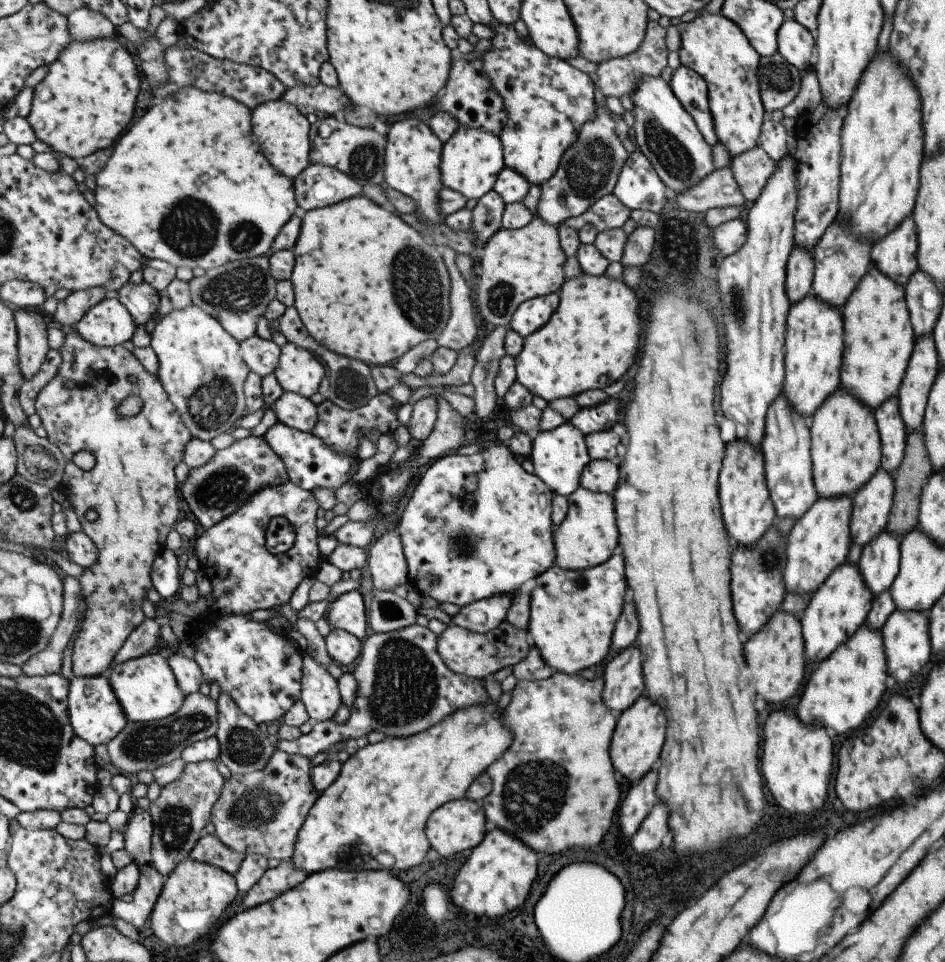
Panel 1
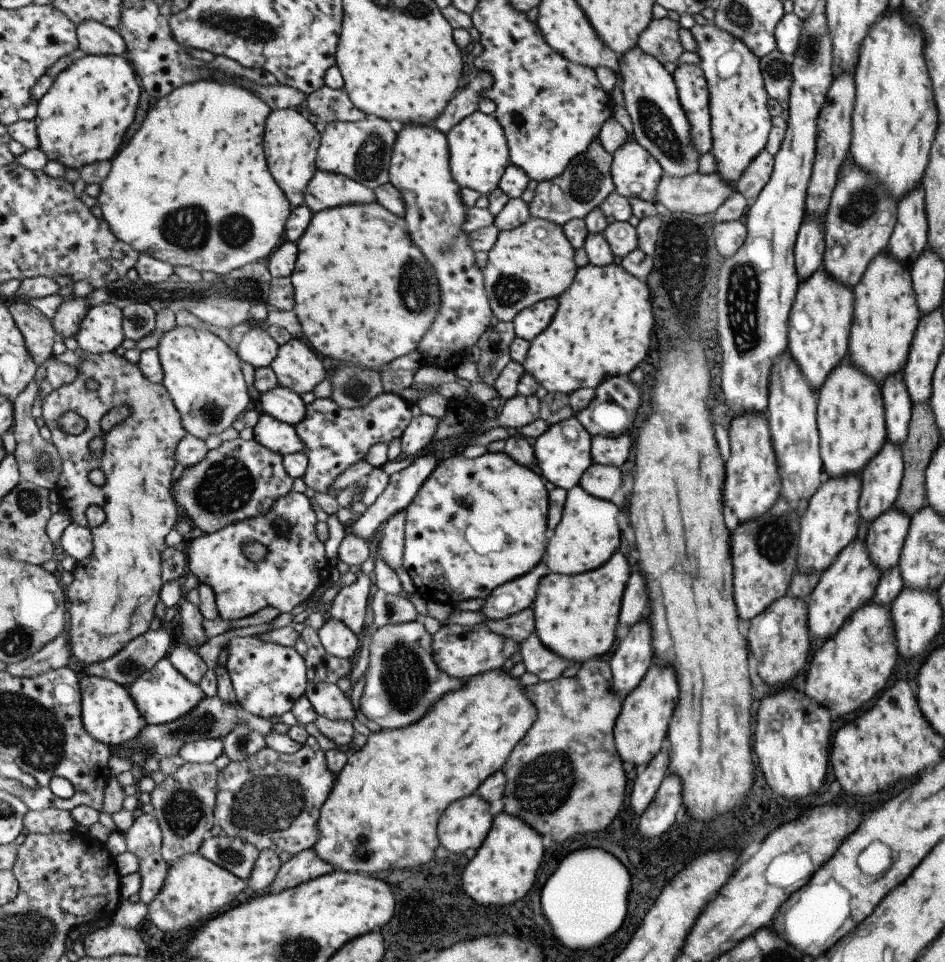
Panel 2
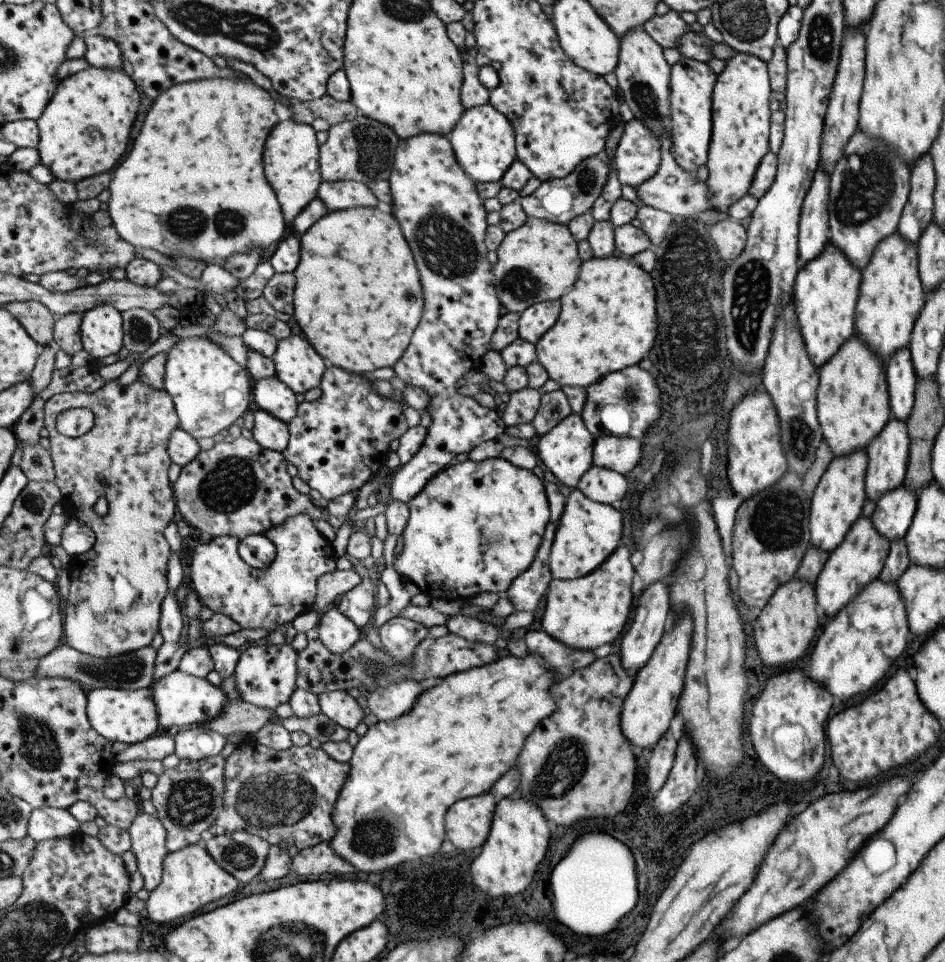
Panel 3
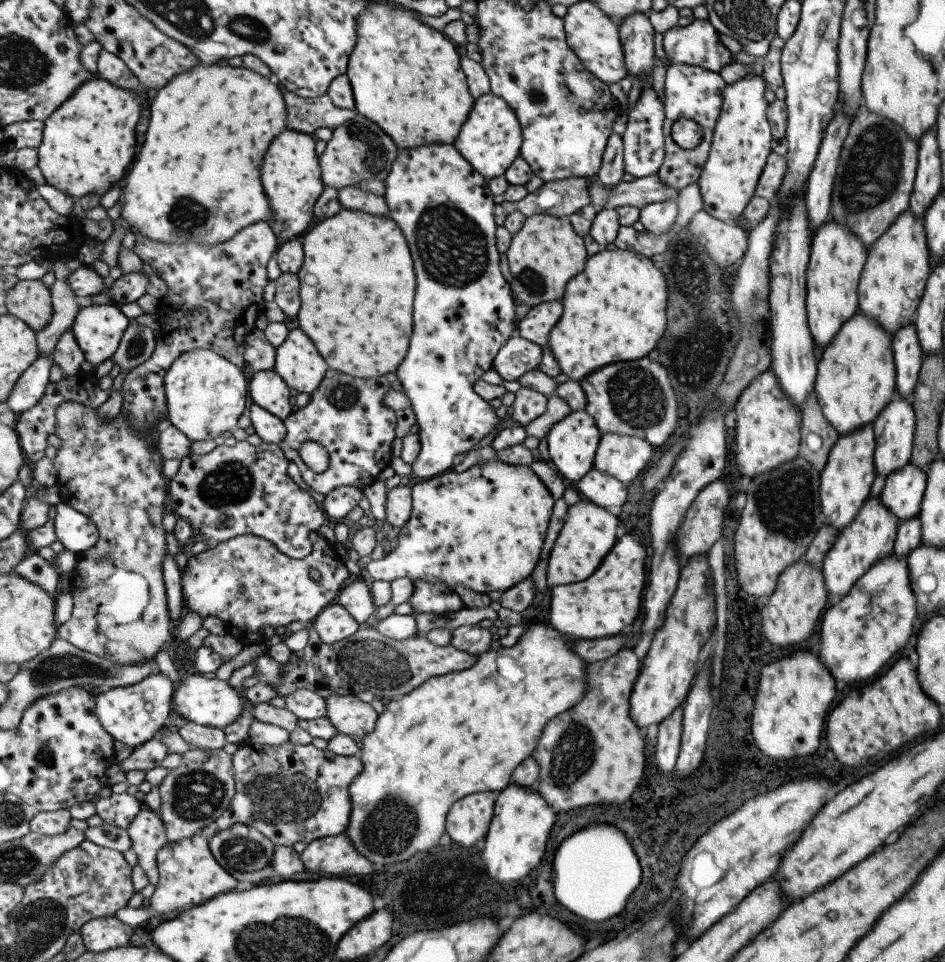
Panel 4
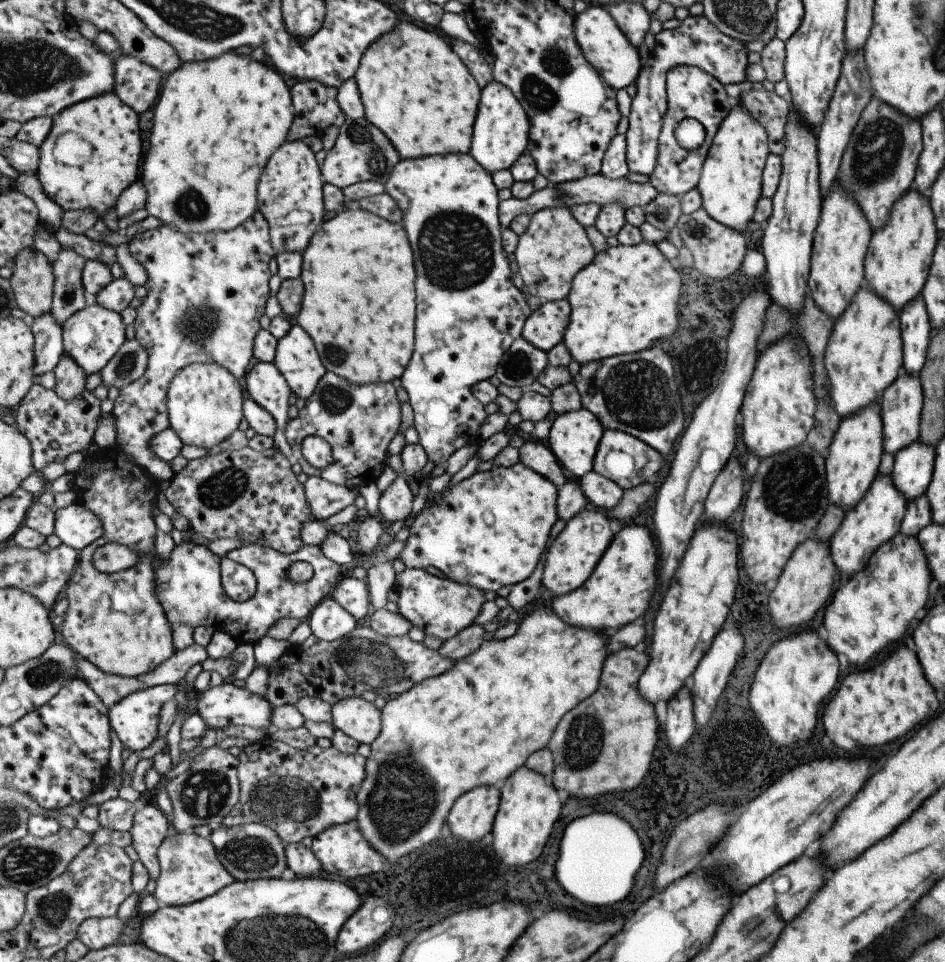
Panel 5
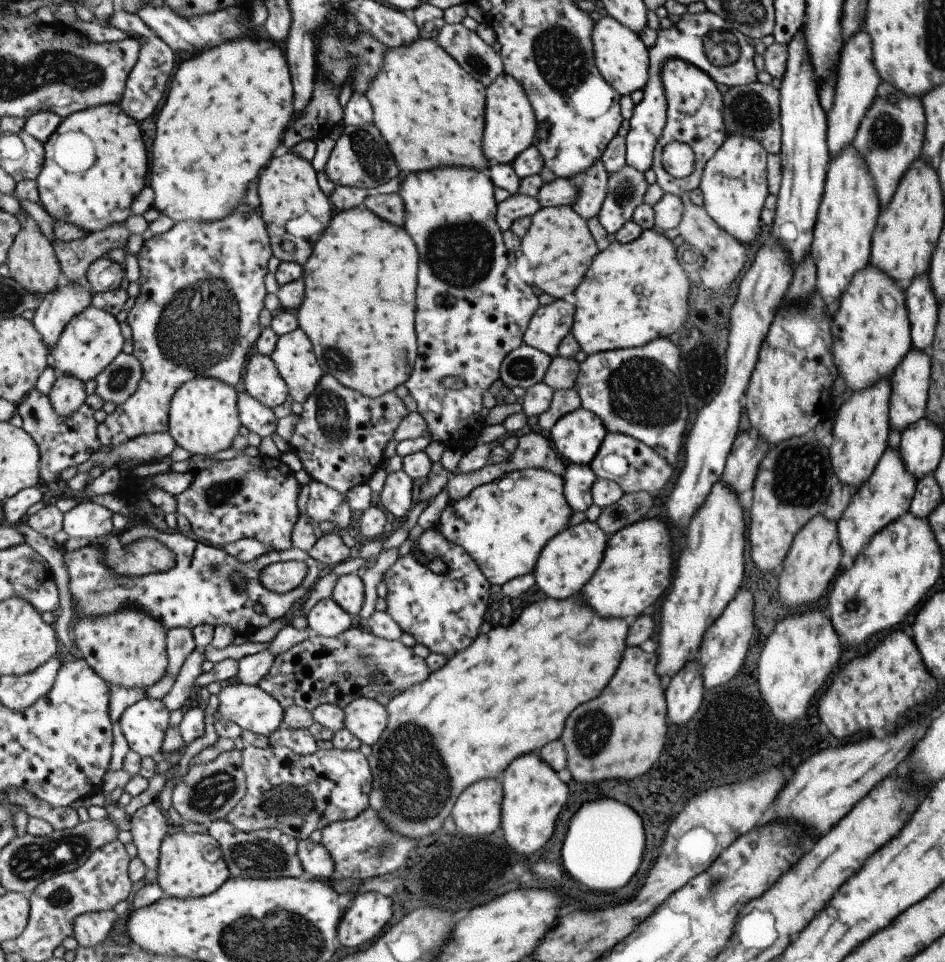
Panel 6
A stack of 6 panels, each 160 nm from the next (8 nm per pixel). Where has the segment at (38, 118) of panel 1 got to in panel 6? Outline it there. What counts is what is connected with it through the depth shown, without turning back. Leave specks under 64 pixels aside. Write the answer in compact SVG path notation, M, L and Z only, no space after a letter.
M120 104L99 105L64 119L57 132L45 143L46 162L37 180L40 204L54 216L56 222L68 222L86 233L94 233L113 225L122 225L134 214L133 202L148 185L149 174L149 154L139 125L138 120L129 116Z

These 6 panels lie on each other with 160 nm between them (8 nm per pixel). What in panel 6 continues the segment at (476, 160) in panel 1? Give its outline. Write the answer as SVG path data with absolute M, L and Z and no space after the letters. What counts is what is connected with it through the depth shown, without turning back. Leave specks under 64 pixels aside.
M503 73L487 89L486 132L484 133L484 151L490 164L513 164L514 160L534 144L538 134L538 117L534 104L520 80Z

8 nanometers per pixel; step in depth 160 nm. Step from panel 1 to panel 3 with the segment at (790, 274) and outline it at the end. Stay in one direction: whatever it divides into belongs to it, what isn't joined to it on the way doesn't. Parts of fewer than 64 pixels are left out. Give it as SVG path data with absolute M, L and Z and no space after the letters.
M821 167L815 169L811 184L802 200L796 240L798 269L813 260L829 240L828 180L828 174Z

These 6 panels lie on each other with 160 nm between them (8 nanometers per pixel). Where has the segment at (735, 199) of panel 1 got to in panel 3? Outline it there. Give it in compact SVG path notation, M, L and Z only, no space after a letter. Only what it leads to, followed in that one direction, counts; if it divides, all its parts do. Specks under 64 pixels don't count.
M667 131L664 134L660 136L660 165L651 178L634 186L637 198L643 205L662 210L675 217L691 216L692 214L709 210L710 204L706 197L706 184L698 181L694 174L686 173L676 165L670 151L672 138Z

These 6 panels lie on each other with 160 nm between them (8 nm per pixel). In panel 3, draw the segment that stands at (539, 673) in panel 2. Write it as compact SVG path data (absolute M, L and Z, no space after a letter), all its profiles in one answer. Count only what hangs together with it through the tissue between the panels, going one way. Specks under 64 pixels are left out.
M539 626L528 630L524 638L528 652L543 655L559 673L578 671L596 659L595 652L567 646Z

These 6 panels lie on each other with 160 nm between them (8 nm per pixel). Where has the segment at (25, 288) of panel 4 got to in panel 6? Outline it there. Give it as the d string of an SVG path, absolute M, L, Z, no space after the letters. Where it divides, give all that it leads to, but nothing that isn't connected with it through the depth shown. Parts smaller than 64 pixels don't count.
M25 212L15 216L18 217L19 222L22 224L22 230L19 231L8 255L7 265L10 276L36 295L43 295L45 298L49 291L57 289L61 281L63 281L62 264L53 242L42 231L38 220Z

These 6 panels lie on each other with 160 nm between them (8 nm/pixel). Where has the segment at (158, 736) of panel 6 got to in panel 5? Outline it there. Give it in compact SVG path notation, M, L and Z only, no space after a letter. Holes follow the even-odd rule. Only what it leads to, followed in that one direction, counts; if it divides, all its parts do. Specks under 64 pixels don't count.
M239 642L239 646L231 656L215 660L207 659L202 663L203 669L210 672L217 671L224 680L241 678L246 681L256 667L256 654L254 645L249 642ZM185 679L180 680L178 683L159 685L146 691L133 693L113 708L110 708L111 726L122 740L124 746L135 752L141 752L141 750L149 748L159 736L164 704L173 699L177 692L185 692L186 688L187 683Z

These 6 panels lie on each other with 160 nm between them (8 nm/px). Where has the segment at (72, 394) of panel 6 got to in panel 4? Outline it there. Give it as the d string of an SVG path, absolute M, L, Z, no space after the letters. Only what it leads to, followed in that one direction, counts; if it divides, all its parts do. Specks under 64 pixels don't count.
M72 330L61 337L52 355L56 364L62 368L65 379L73 379L83 372L83 363L87 362L86 353L79 346Z

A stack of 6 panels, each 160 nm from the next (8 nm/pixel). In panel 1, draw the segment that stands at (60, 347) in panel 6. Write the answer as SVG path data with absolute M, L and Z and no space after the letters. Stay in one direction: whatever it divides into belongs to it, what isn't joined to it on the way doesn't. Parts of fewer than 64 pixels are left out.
M111 298L97 304L74 330L95 346L113 347L132 341L138 327L135 318L120 300Z

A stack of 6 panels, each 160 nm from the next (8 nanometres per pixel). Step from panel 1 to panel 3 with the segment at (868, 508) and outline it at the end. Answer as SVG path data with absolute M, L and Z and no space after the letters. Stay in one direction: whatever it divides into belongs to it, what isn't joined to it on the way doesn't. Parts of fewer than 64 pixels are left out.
M890 417L879 431L865 446L867 466L864 476L864 491L868 499L876 500L888 490L901 485L906 471L906 462L908 459L909 437L906 429L906 421L900 421L898 418Z

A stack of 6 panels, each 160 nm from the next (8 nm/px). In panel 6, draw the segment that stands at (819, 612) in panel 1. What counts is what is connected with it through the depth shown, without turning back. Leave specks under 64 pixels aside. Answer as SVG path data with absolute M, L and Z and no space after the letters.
M887 446L872 473L856 488L841 516L836 520L837 540L841 550L849 552L851 556L859 554L879 529L904 515L908 511L915 485L916 478L907 472L898 448Z

